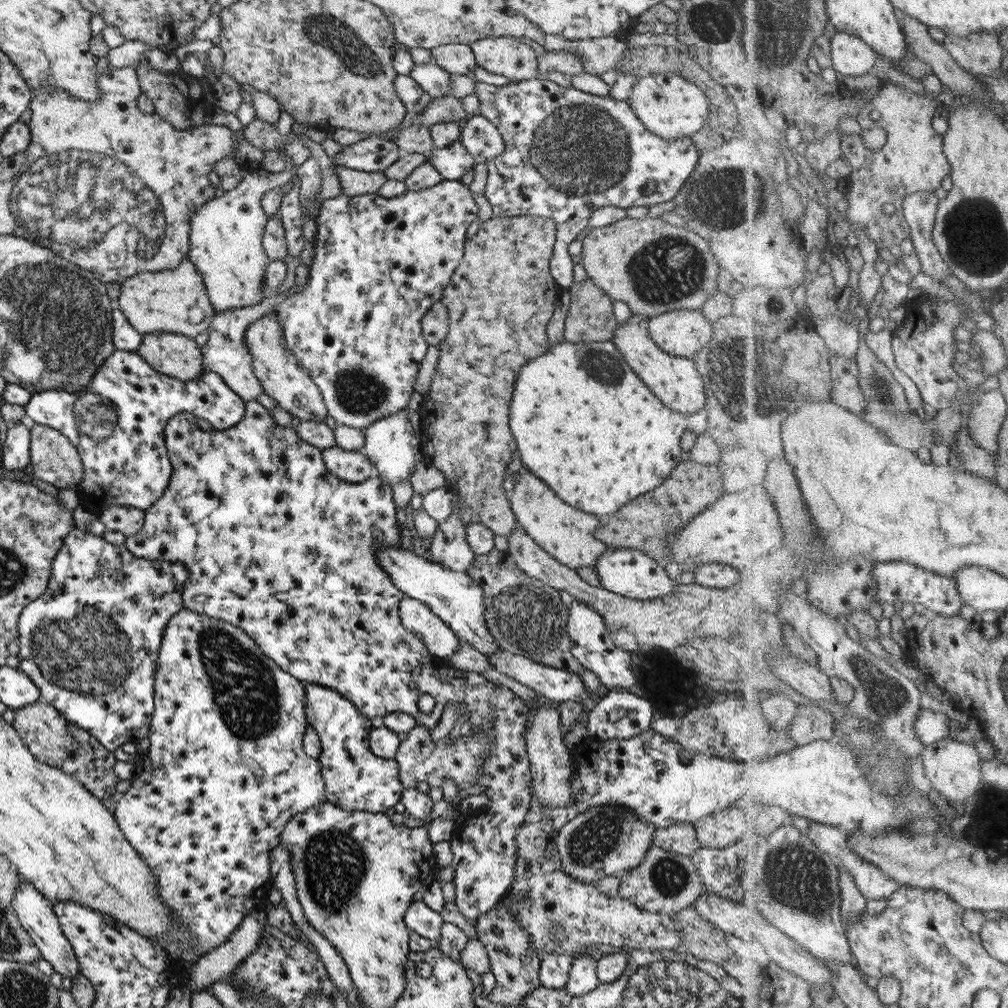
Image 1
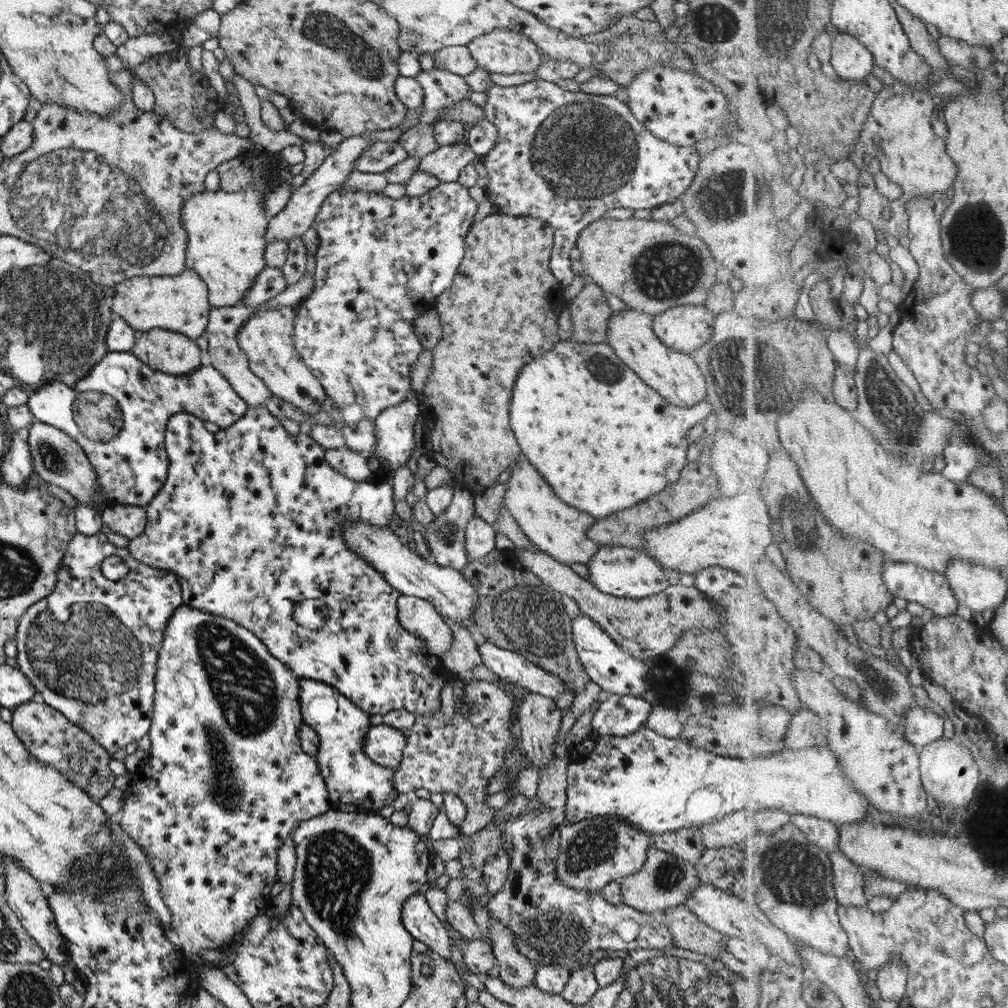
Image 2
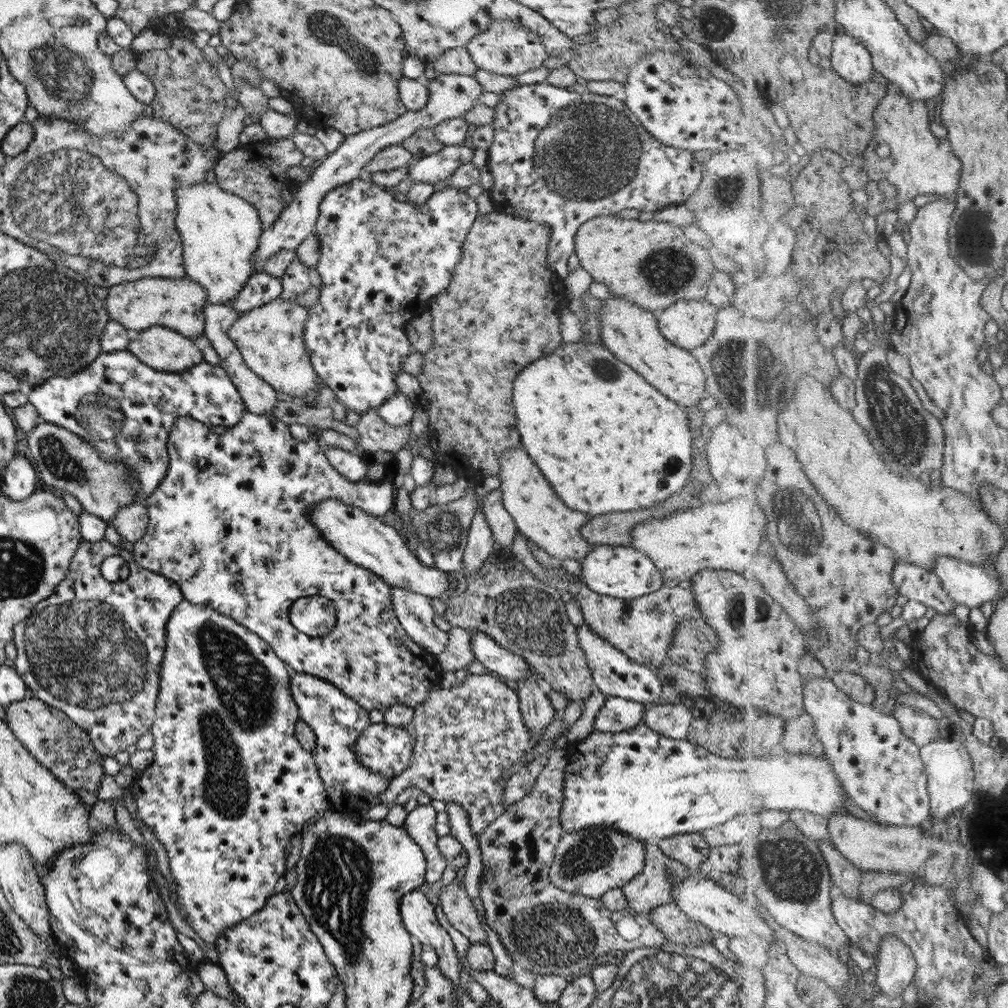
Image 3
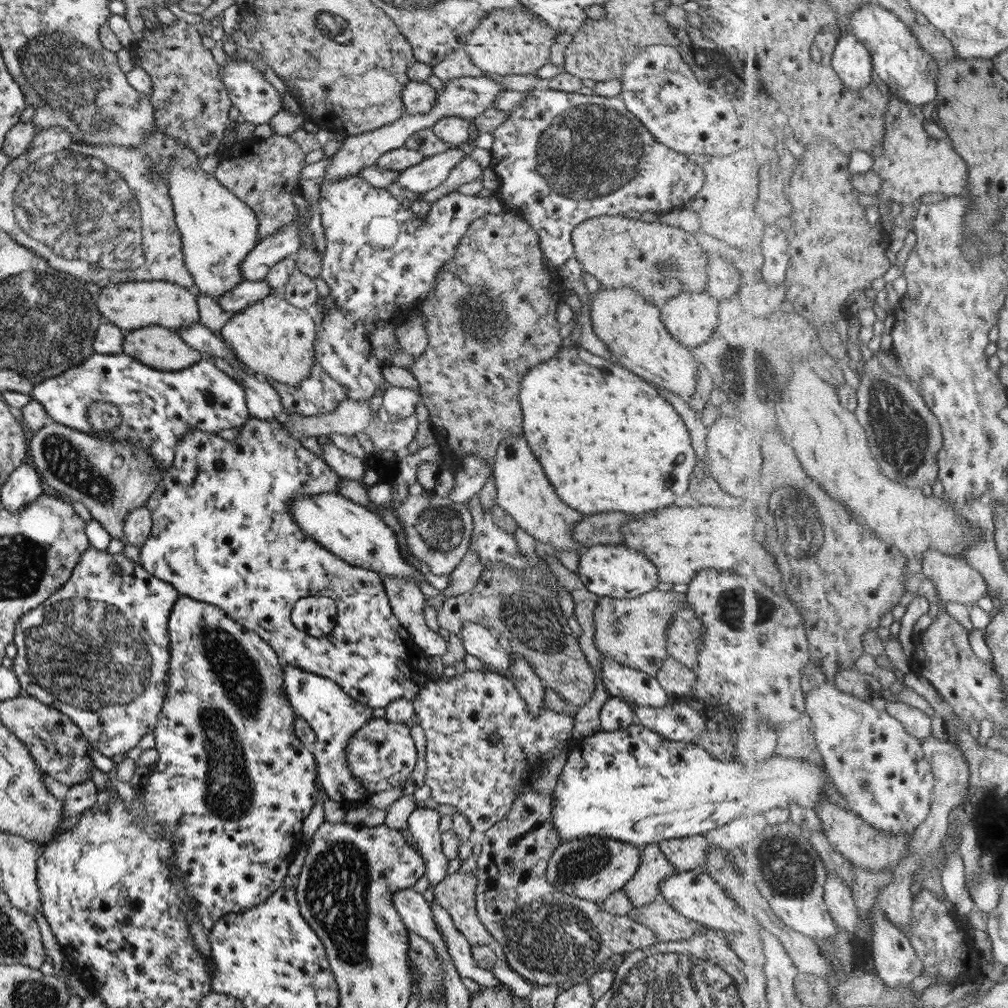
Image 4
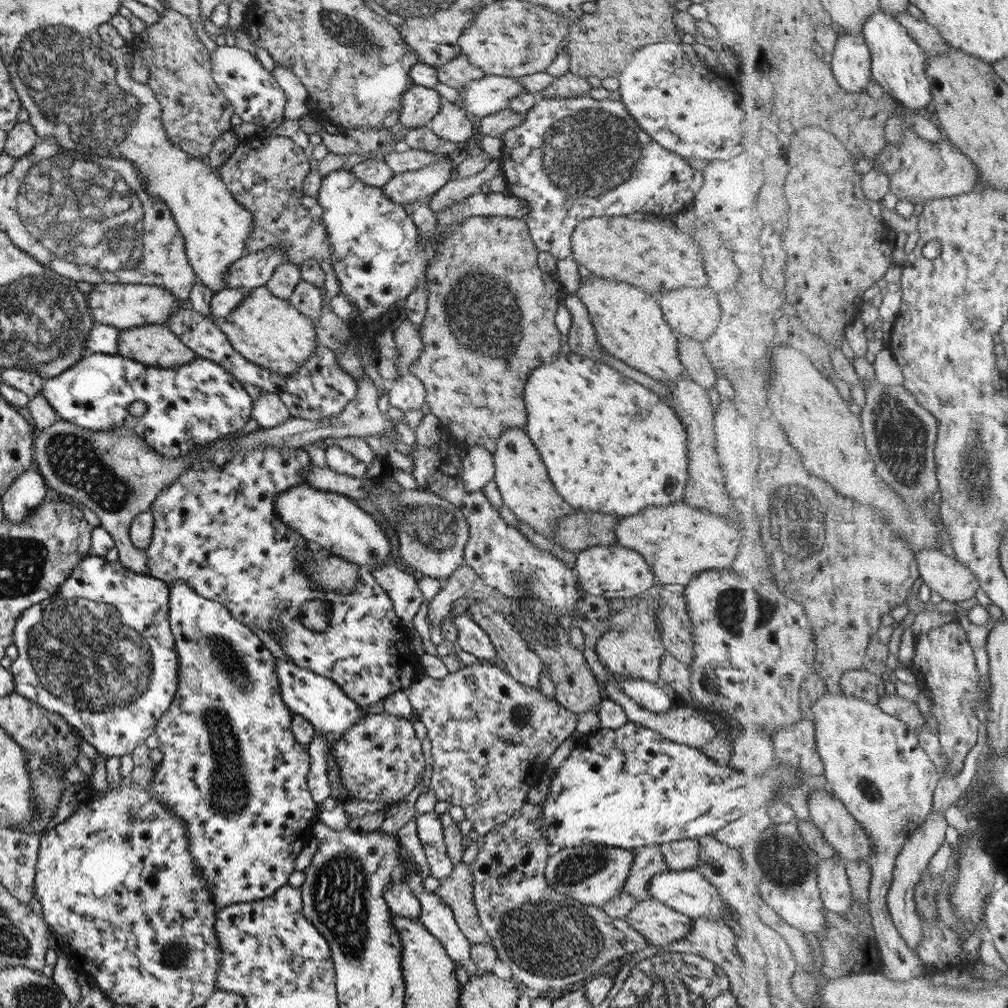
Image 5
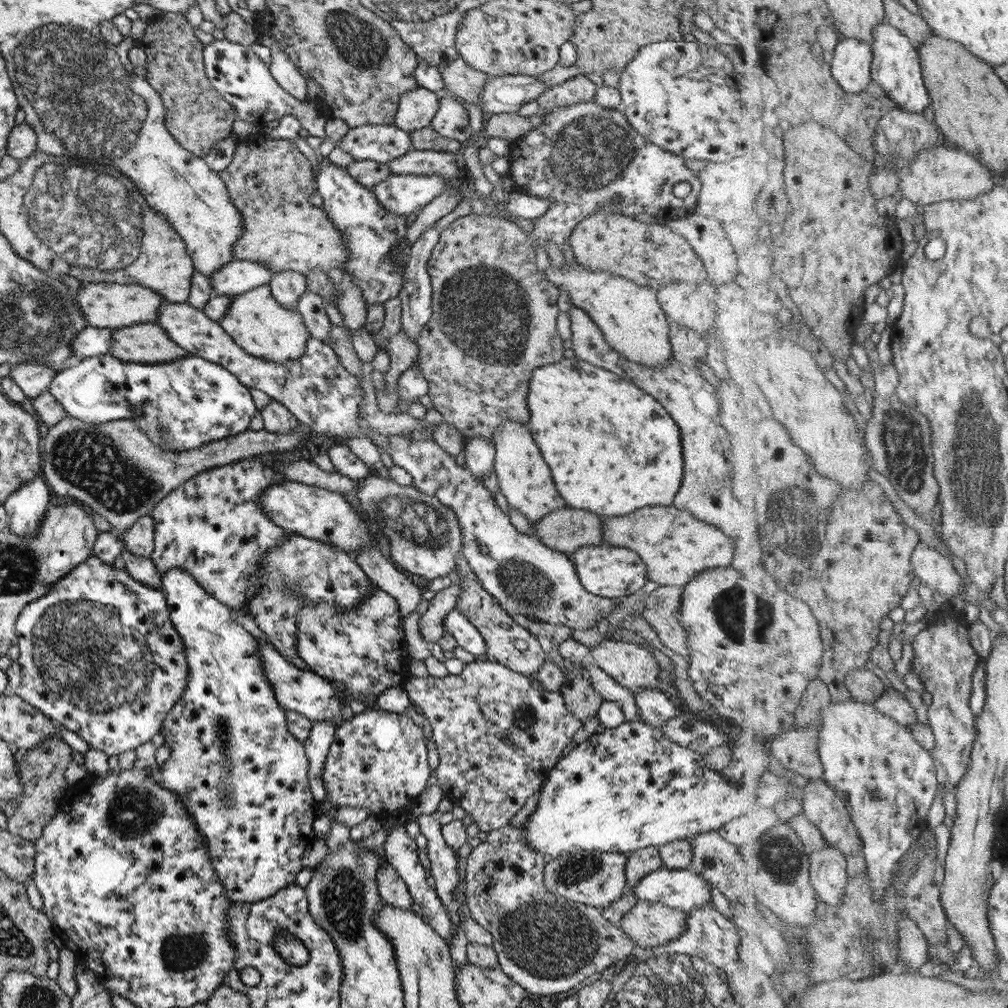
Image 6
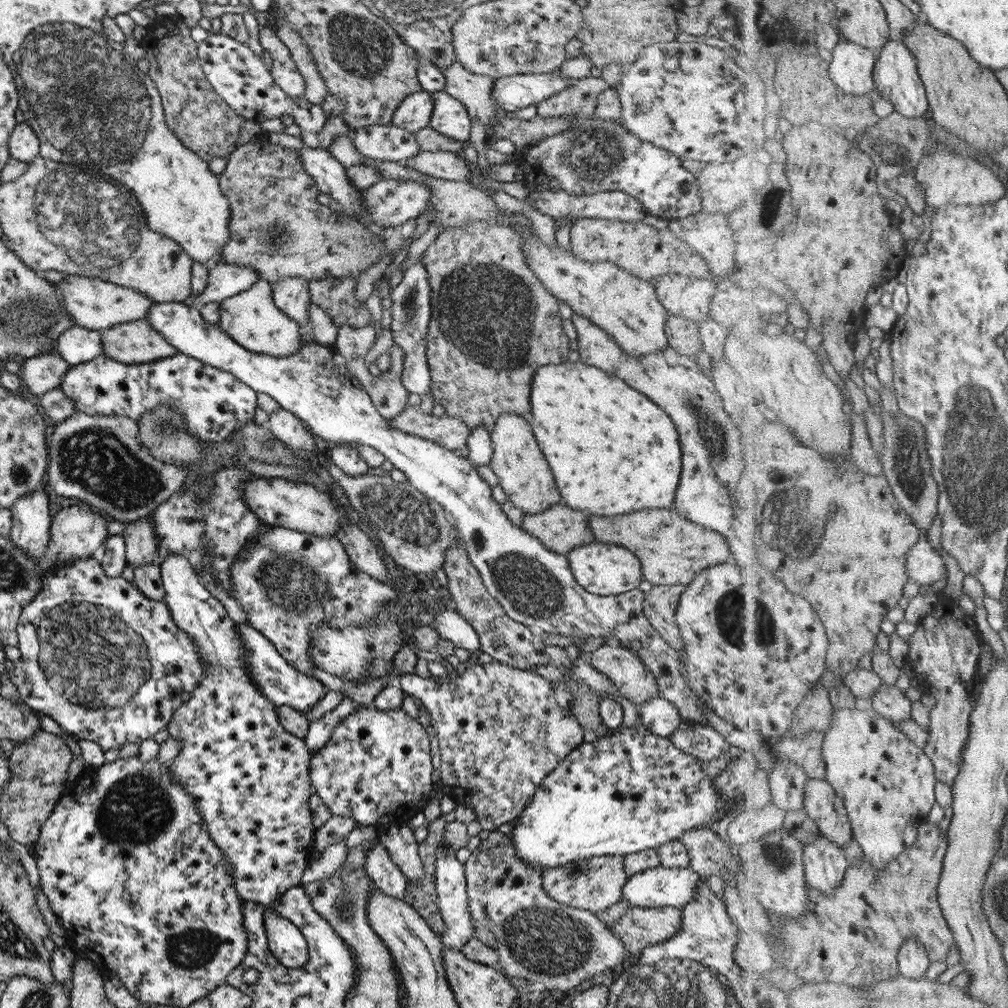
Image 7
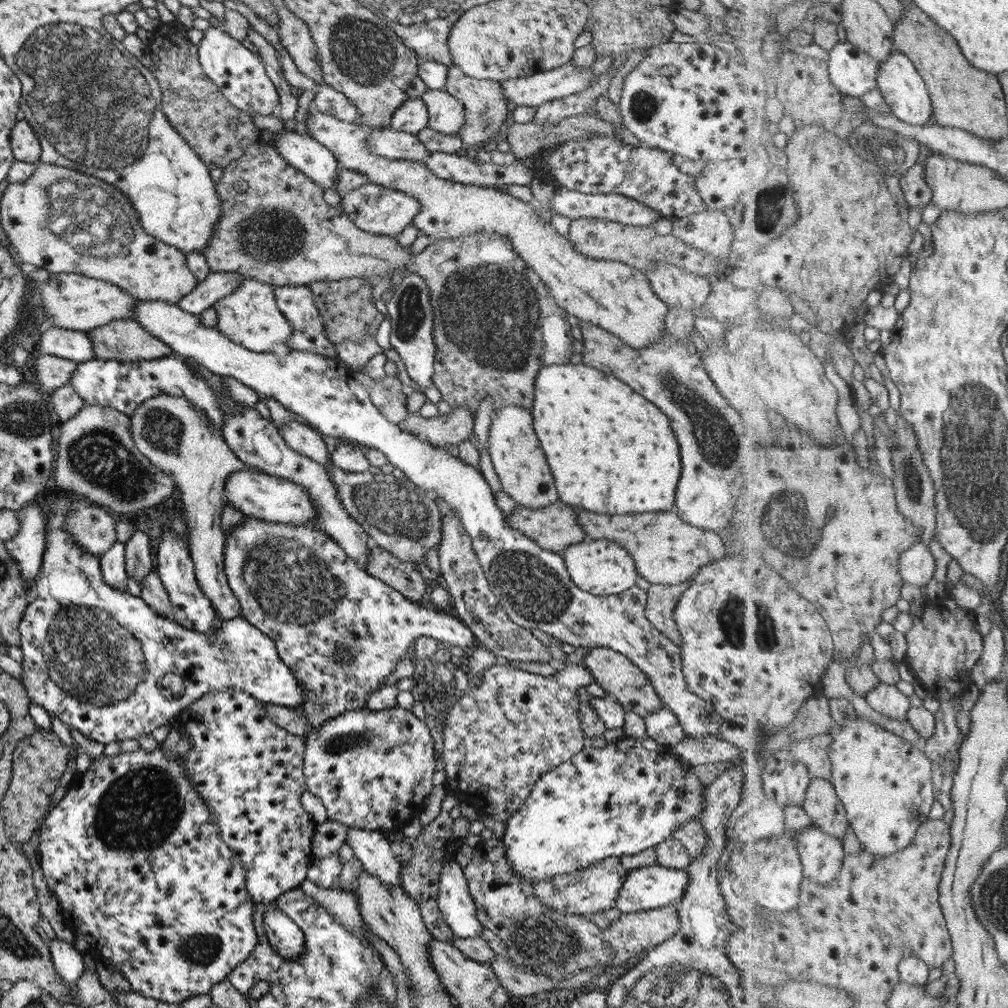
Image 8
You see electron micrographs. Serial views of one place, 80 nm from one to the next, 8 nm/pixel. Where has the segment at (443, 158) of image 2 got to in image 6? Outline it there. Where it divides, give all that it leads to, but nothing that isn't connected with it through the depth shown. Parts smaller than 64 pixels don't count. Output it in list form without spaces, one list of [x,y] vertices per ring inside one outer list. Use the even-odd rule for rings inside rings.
[[[389,174],[370,190],[388,212],[417,214],[433,197],[442,193],[445,180],[438,174]]]

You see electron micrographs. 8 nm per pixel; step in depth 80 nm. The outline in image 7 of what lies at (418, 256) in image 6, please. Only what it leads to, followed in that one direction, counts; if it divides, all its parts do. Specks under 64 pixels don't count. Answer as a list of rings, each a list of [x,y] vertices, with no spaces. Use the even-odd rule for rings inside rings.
[[[422,255],[417,259],[418,261],[411,263],[405,269],[399,284],[389,295],[391,300],[390,329],[392,344],[396,344],[404,351],[400,383],[408,393],[422,396],[430,390],[425,332],[427,332],[427,324],[431,316],[431,306],[429,305],[430,286],[427,284],[427,273],[422,265]]]

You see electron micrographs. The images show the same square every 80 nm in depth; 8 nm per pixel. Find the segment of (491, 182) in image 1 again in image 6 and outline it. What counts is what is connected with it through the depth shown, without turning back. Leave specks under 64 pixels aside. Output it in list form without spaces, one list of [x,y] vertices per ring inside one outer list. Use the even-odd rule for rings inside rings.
[[[593,100],[541,113],[541,125],[537,129],[523,134],[517,140],[509,141],[508,156],[508,174],[515,190],[550,200],[546,213],[531,221],[531,240],[534,241],[535,238],[533,244],[540,247],[544,242],[553,242],[561,248],[582,218],[599,212],[625,217],[641,212],[652,217],[662,214],[669,219],[684,217],[693,212],[699,194],[699,179],[684,166],[681,156],[653,145],[644,136],[633,131],[621,110],[603,108]],[[677,182],[690,184],[690,191],[684,198],[677,198],[671,193],[671,188]]]

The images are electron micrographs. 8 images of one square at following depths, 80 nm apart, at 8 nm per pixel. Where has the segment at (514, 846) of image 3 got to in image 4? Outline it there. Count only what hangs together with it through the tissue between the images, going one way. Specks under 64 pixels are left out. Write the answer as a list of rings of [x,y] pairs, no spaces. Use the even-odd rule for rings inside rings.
[[[532,790],[524,791],[514,800],[509,812],[483,833],[481,852],[475,858],[472,871],[476,876],[474,903],[477,918],[492,940],[499,944],[508,967],[533,985],[587,981],[608,958],[624,956],[656,942],[651,930],[635,922],[630,914],[609,914],[600,904],[559,893],[547,882],[545,871],[549,857],[561,842],[553,830],[551,813],[551,795],[539,796]]]

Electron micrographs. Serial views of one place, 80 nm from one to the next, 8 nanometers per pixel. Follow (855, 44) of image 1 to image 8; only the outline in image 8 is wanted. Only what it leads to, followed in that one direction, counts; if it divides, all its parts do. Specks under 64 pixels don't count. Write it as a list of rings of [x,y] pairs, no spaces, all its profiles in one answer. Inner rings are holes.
[[[849,41],[838,43],[829,51],[827,64],[830,81],[845,99],[853,96],[859,100],[867,100],[869,94],[877,92],[877,76],[880,73],[881,62],[861,47]]]

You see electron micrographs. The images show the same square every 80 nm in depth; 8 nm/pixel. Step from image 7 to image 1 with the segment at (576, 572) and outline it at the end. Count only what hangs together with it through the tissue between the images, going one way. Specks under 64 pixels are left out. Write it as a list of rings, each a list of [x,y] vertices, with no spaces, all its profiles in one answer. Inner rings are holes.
[[[607,547],[597,558],[594,570],[597,573],[601,588],[618,596],[638,601],[663,600],[677,586],[667,577],[662,563],[654,561],[641,551],[633,549]]]

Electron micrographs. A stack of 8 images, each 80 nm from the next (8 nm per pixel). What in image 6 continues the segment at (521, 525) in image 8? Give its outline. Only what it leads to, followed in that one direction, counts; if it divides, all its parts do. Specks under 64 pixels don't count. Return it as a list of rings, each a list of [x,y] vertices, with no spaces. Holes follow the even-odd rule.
[[[552,510],[530,525],[545,546],[566,555],[585,545],[603,544],[599,518],[585,510]]]

